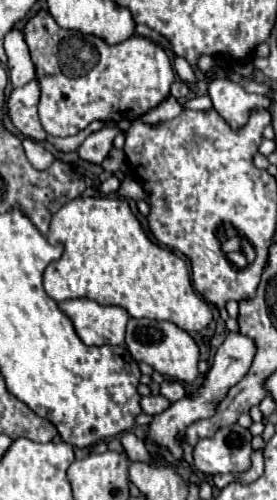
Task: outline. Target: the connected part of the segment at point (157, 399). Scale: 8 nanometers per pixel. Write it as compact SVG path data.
M147 395L147 397L141 397L141 403L139 405L141 405L143 413L147 413L147 415L159 415L171 403L167 399L161 399L161 395Z

